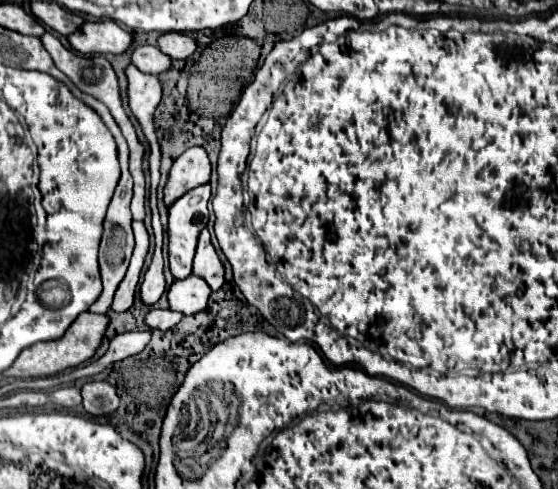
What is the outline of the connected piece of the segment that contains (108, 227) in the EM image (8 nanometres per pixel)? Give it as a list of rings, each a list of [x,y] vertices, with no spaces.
[[[85,95],[83,99],[91,109],[95,109],[105,125],[111,129],[115,141],[119,143],[119,163],[121,163],[121,179],[119,179],[119,185],[115,189],[115,195],[111,199],[111,205],[109,205],[109,211],[107,211],[107,217],[105,217],[105,223],[103,223],[103,239],[101,239],[101,247],[99,247],[99,265],[101,265],[101,279],[103,279],[103,293],[101,297],[89,307],[89,311],[93,313],[107,313],[111,309],[111,303],[113,303],[113,293],[117,289],[117,285],[121,283],[121,279],[125,277],[125,271],[127,271],[127,265],[129,265],[129,259],[131,259],[131,253],[133,253],[133,231],[131,231],[131,199],[133,199],[133,179],[131,179],[131,173],[129,173],[129,147],[127,147],[127,141],[119,129],[119,125],[115,123],[113,115],[109,113],[109,109],[95,97],[89,97]]]

